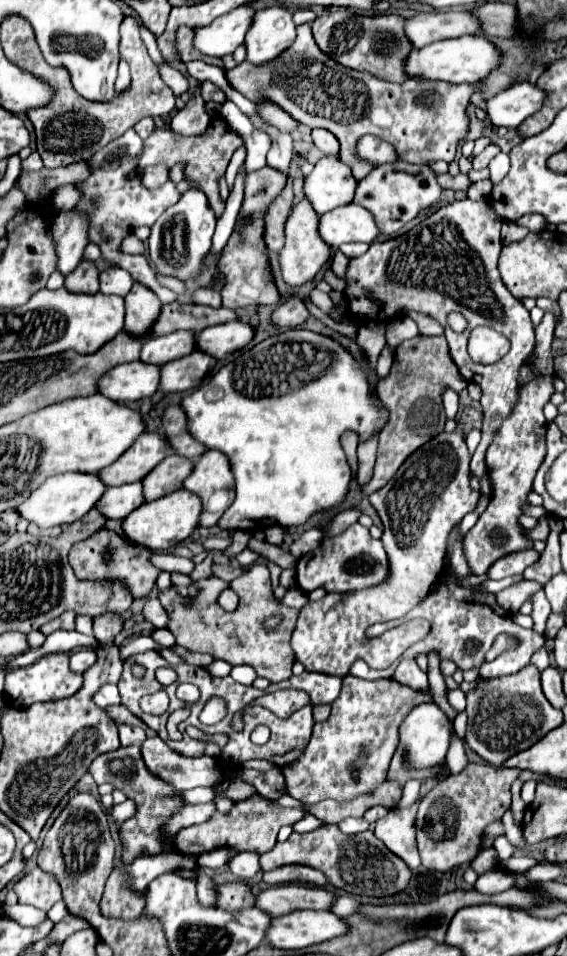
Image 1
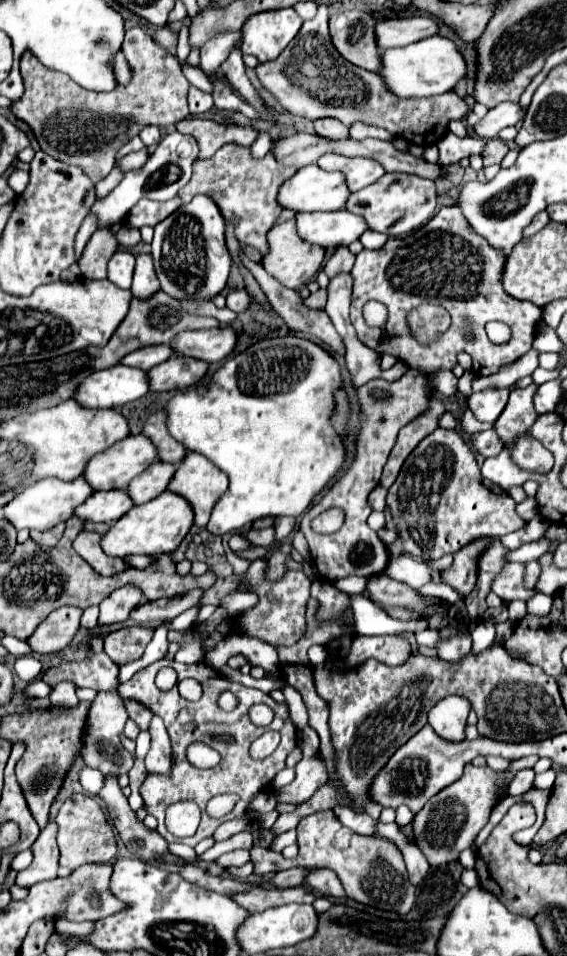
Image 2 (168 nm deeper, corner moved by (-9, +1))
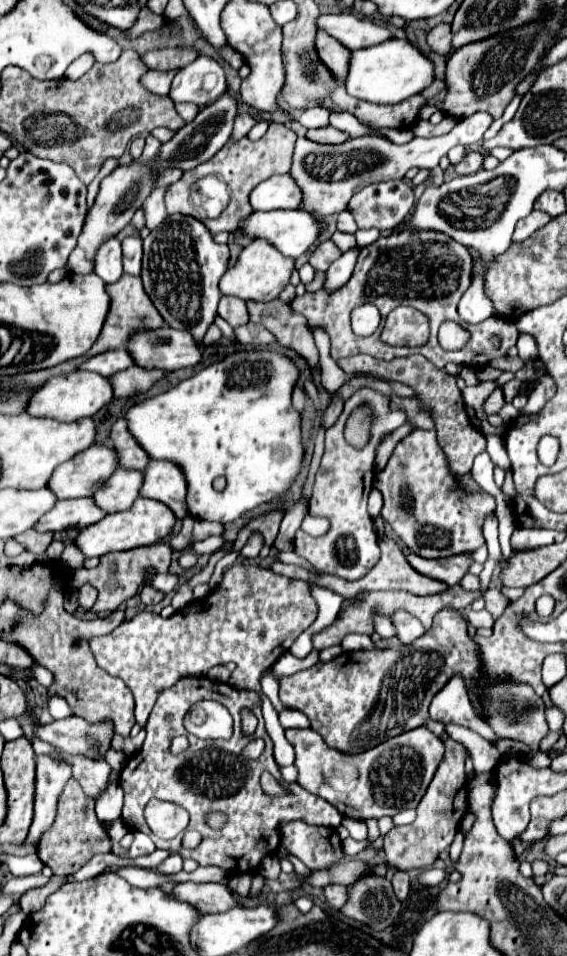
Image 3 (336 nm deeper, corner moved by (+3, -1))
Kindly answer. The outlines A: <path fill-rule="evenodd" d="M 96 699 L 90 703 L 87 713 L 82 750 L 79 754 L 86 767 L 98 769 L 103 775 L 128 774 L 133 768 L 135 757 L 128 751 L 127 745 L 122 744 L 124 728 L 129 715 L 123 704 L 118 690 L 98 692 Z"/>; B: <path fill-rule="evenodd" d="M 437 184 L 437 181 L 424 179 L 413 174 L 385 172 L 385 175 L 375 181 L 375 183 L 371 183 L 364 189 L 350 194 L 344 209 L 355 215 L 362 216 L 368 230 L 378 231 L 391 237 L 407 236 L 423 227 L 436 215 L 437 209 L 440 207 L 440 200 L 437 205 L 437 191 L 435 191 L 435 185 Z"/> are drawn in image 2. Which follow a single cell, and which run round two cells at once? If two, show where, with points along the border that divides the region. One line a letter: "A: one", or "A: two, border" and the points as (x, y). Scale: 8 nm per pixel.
A: one
B: one

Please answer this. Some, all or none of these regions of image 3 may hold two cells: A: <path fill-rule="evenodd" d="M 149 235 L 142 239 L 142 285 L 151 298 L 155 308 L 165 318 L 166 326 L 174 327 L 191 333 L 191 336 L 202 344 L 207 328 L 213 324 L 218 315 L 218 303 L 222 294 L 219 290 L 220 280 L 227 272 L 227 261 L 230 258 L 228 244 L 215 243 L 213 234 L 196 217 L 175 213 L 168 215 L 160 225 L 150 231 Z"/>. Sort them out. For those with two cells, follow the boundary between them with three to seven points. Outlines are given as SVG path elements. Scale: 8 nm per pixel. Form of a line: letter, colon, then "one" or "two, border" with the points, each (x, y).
A: one

